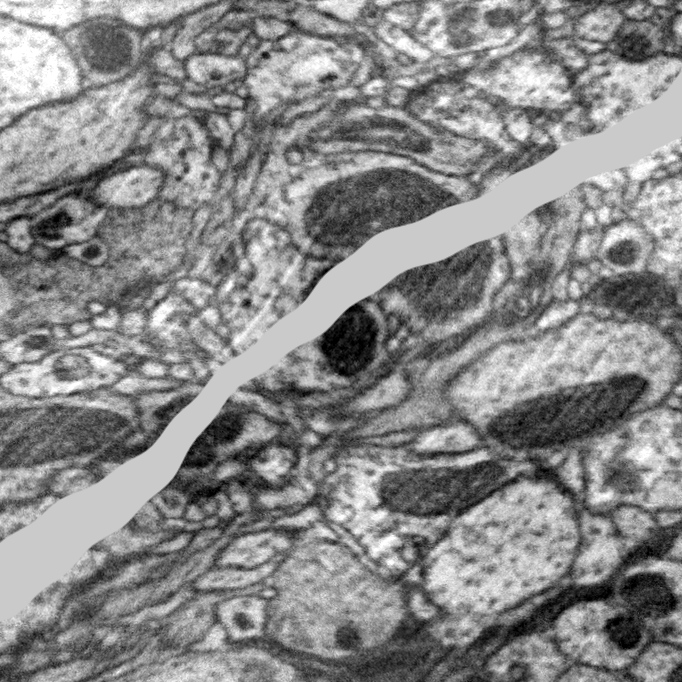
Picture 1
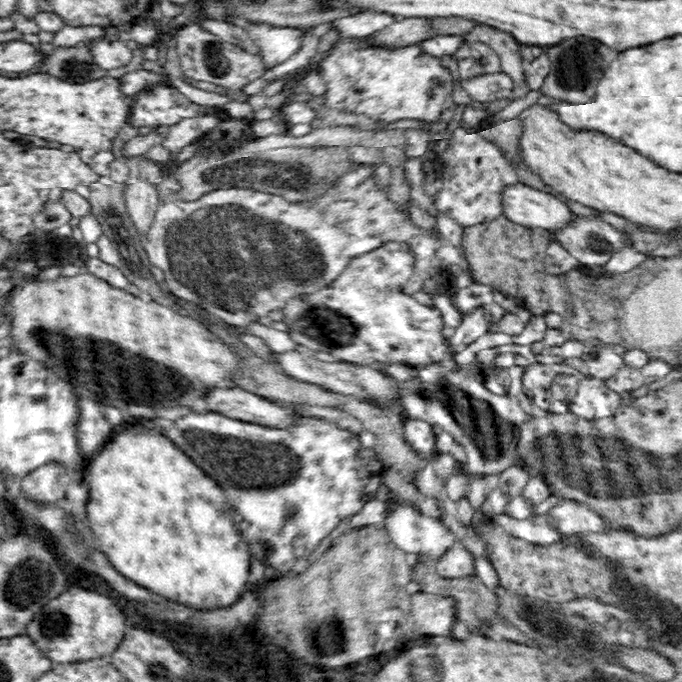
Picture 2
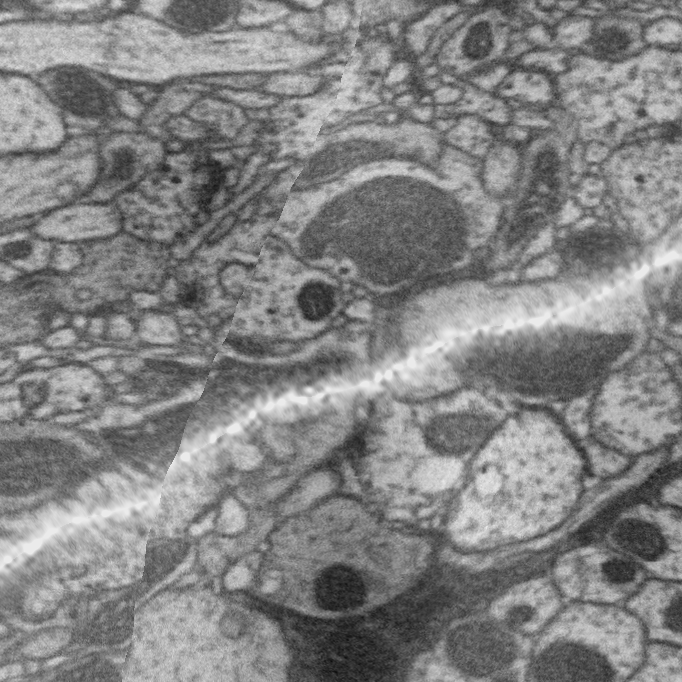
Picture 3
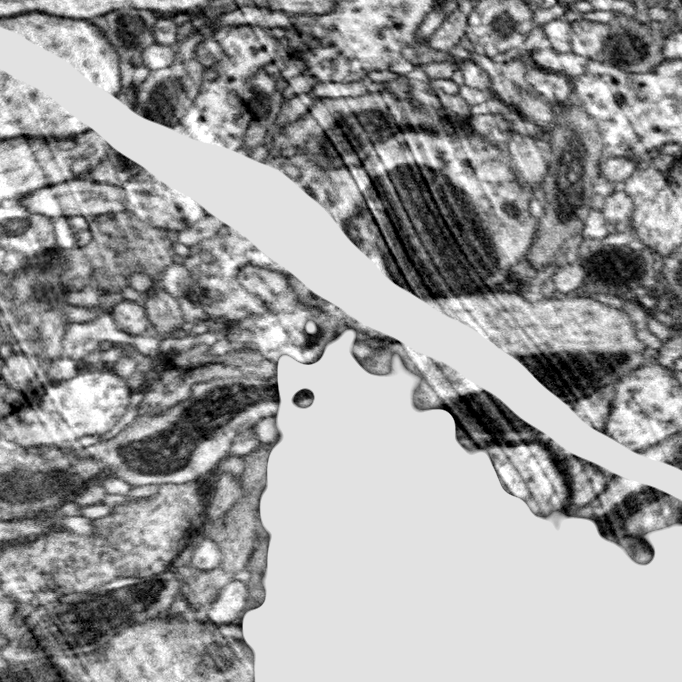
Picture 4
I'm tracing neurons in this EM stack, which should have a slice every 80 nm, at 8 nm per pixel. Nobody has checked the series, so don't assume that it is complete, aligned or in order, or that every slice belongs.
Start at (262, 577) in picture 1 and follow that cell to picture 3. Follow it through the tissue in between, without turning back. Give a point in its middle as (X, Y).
(232, 521)

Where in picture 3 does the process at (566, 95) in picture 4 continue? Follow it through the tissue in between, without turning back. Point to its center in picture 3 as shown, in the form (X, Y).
(532, 87)

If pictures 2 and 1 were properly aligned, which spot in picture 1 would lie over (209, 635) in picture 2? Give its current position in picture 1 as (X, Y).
(462, 628)

